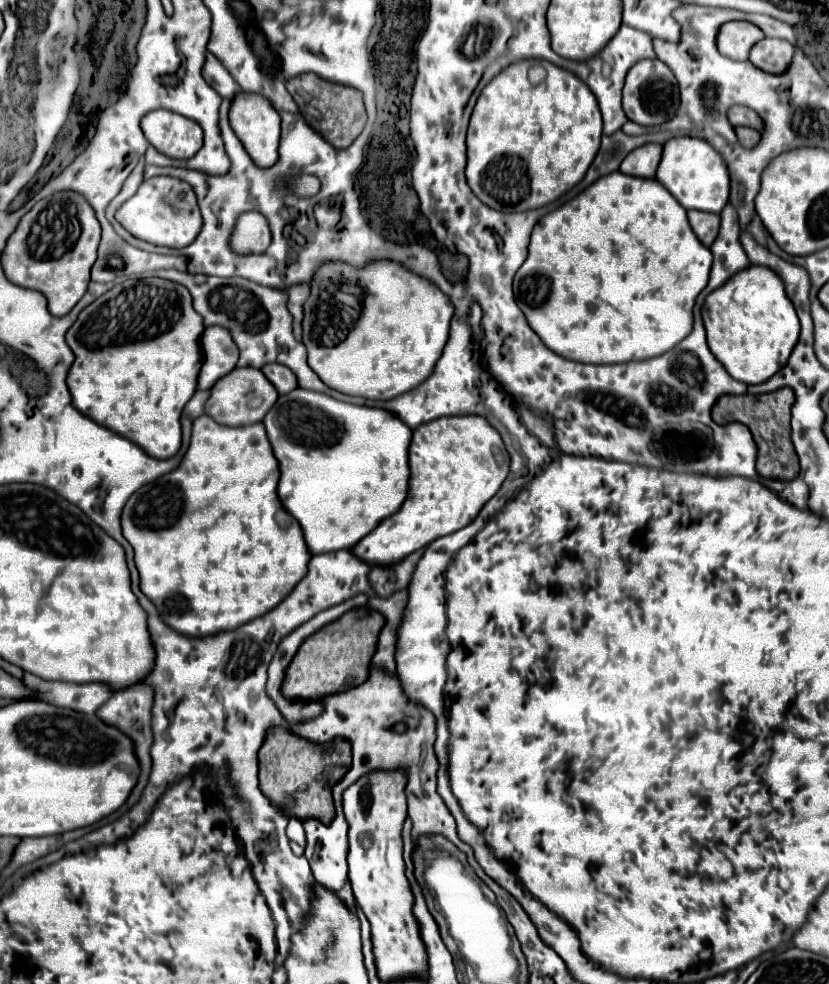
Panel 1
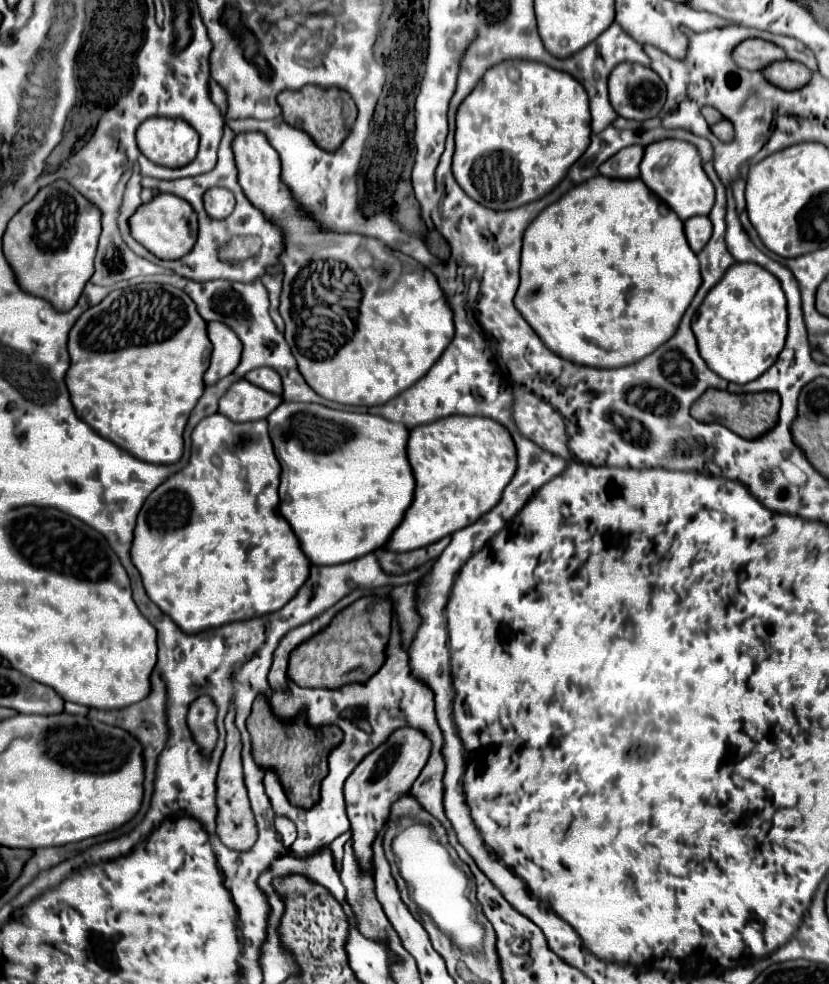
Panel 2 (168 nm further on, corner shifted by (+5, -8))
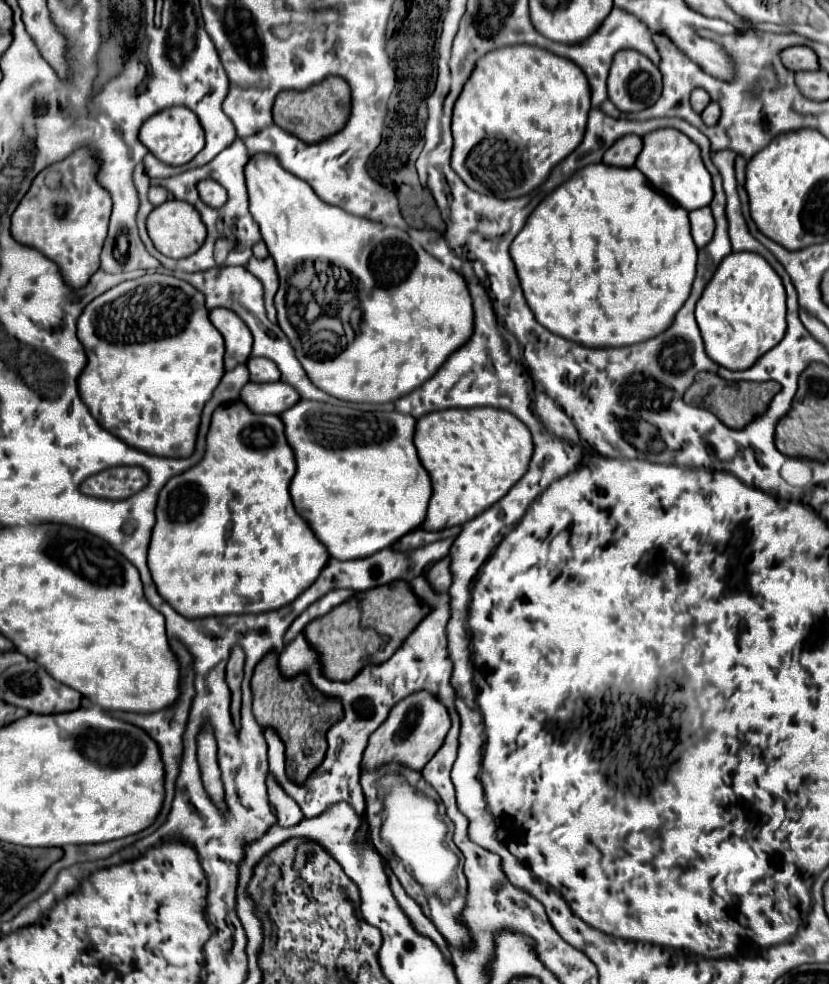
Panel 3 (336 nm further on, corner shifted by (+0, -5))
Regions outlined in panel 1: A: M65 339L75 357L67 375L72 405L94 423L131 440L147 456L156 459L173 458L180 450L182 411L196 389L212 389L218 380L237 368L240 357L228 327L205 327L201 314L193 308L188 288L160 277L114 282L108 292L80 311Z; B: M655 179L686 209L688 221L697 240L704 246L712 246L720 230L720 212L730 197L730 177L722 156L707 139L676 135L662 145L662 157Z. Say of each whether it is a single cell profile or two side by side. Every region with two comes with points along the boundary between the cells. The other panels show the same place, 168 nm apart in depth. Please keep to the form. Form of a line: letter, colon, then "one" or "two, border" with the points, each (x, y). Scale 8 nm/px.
A: two, border (205, 327), (200, 338), (202, 362), (197, 377), (197, 388)
B: two, border (687, 211), (689, 209), (700, 209), (719, 214)

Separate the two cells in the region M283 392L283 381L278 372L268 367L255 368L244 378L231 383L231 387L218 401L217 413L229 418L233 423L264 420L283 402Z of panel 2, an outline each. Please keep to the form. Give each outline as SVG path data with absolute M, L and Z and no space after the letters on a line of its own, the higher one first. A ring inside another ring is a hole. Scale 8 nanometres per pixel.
M255 368L255 370L248 372L244 378L258 388L263 388L266 392L271 392L276 396L283 395L283 381L281 381L281 376L273 368Z
M242 378L231 383L231 387L221 396L217 413L233 423L254 422L267 419L283 400L282 396L266 392Z

